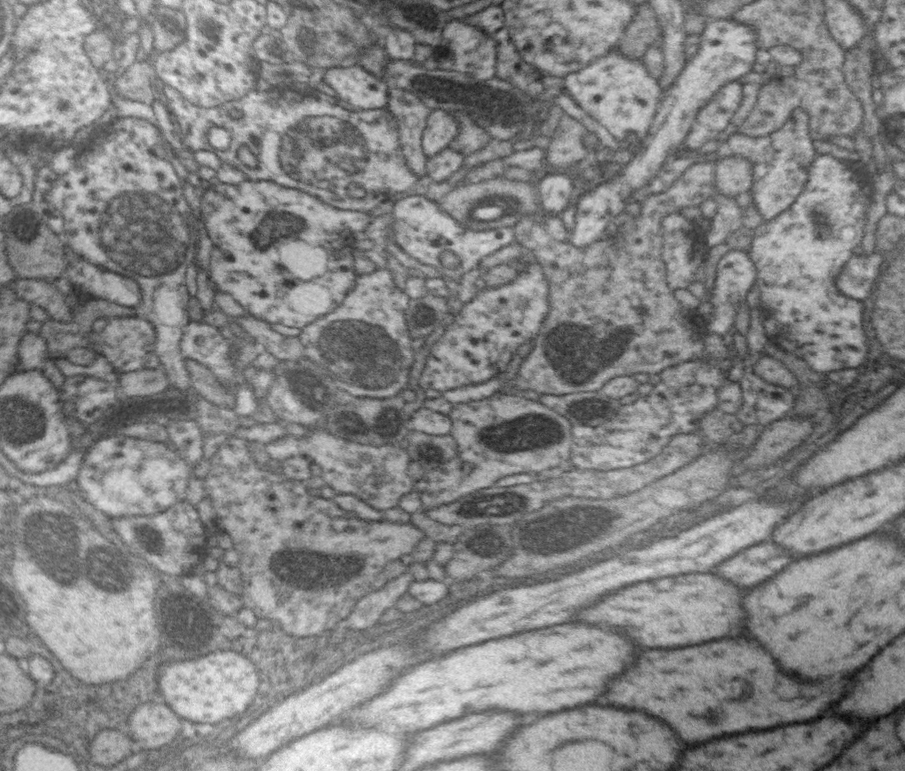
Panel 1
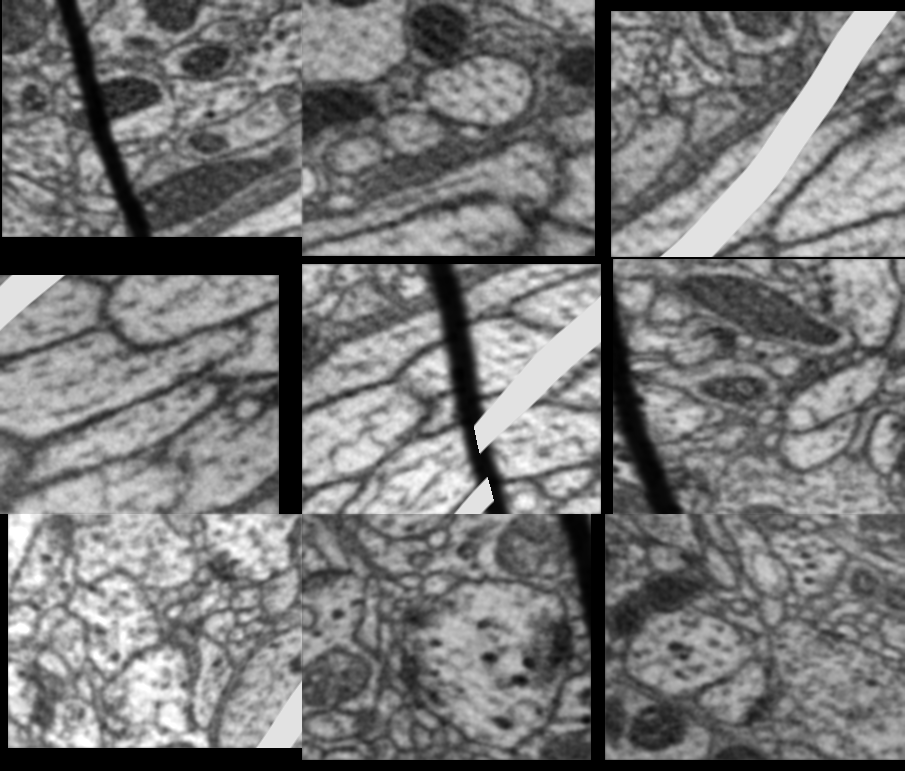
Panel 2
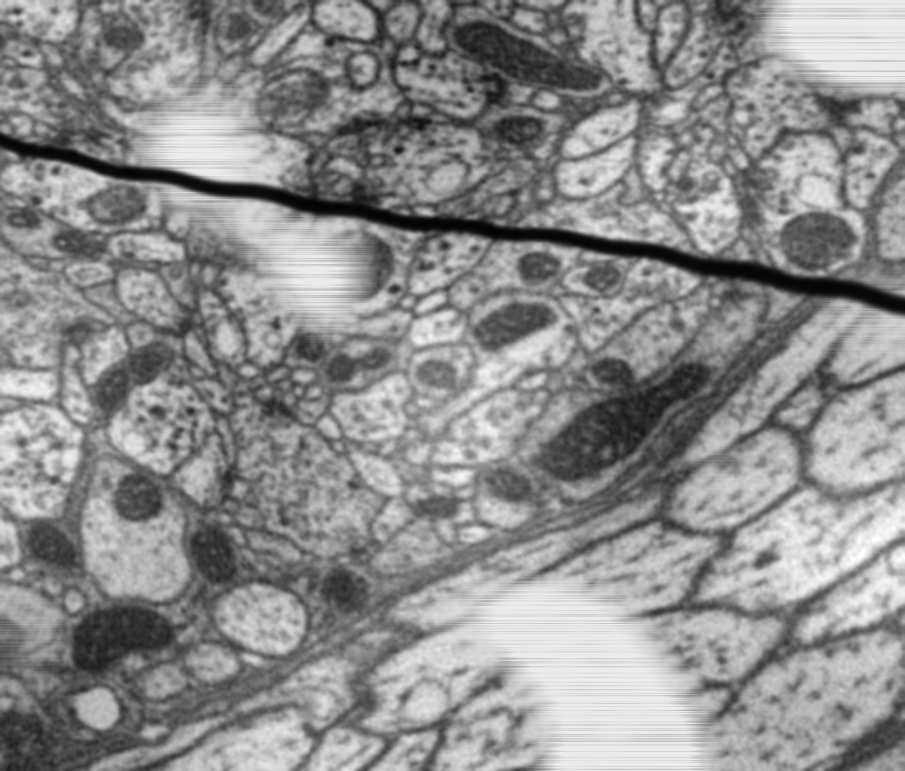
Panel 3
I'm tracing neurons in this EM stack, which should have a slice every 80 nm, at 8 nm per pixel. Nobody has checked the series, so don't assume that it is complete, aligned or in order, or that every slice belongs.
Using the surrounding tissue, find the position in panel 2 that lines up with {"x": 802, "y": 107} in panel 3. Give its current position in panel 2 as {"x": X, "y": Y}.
{"x": 151, "y": 630}

